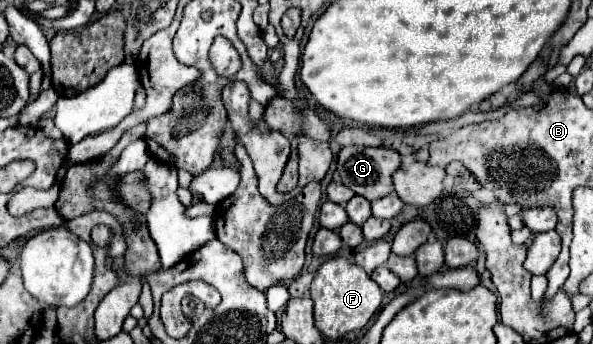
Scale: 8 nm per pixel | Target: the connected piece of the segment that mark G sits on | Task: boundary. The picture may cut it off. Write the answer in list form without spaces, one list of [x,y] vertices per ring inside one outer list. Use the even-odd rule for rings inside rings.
[[[348,145],[342,147],[338,153],[338,161],[336,161],[336,171],[342,179],[342,183],[346,187],[350,187],[356,195],[366,197],[368,201],[386,197],[394,191],[392,185],[392,175],[394,171],[400,167],[402,157],[398,151],[394,149],[386,149],[386,147],[364,147],[364,145]]]

